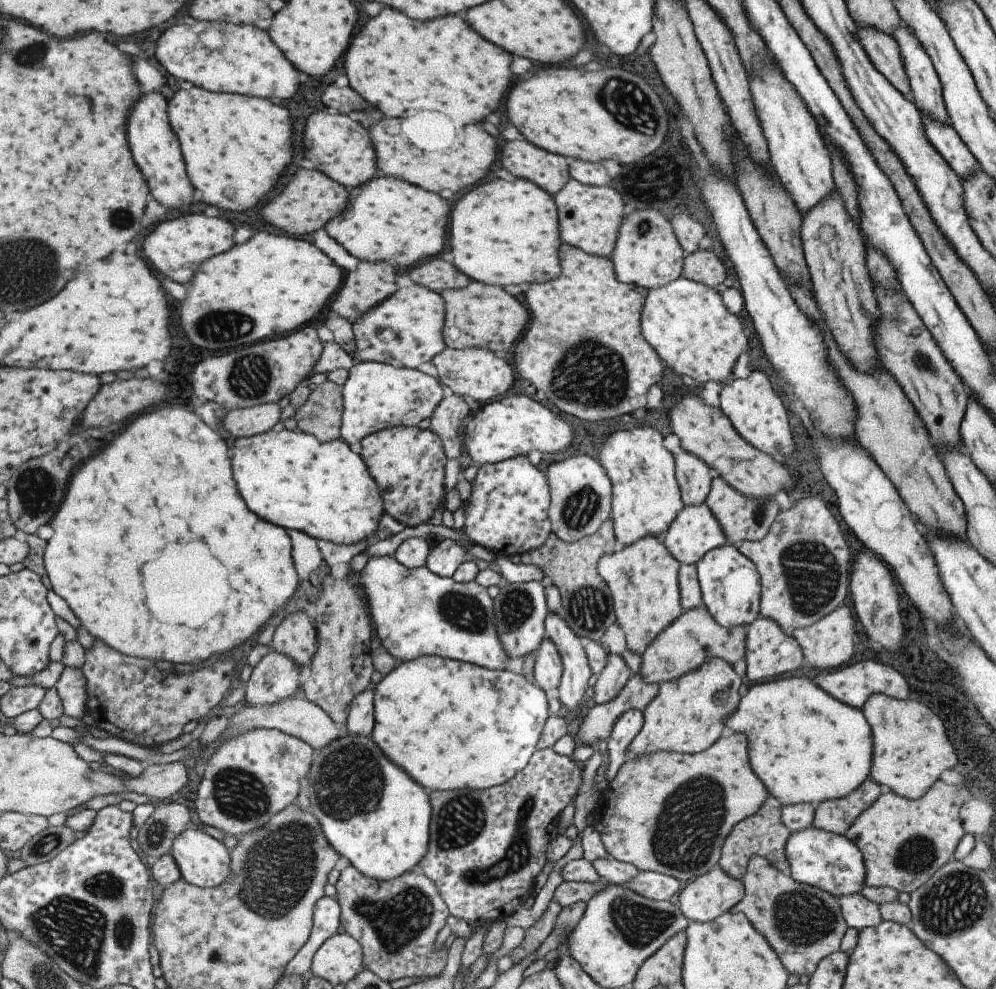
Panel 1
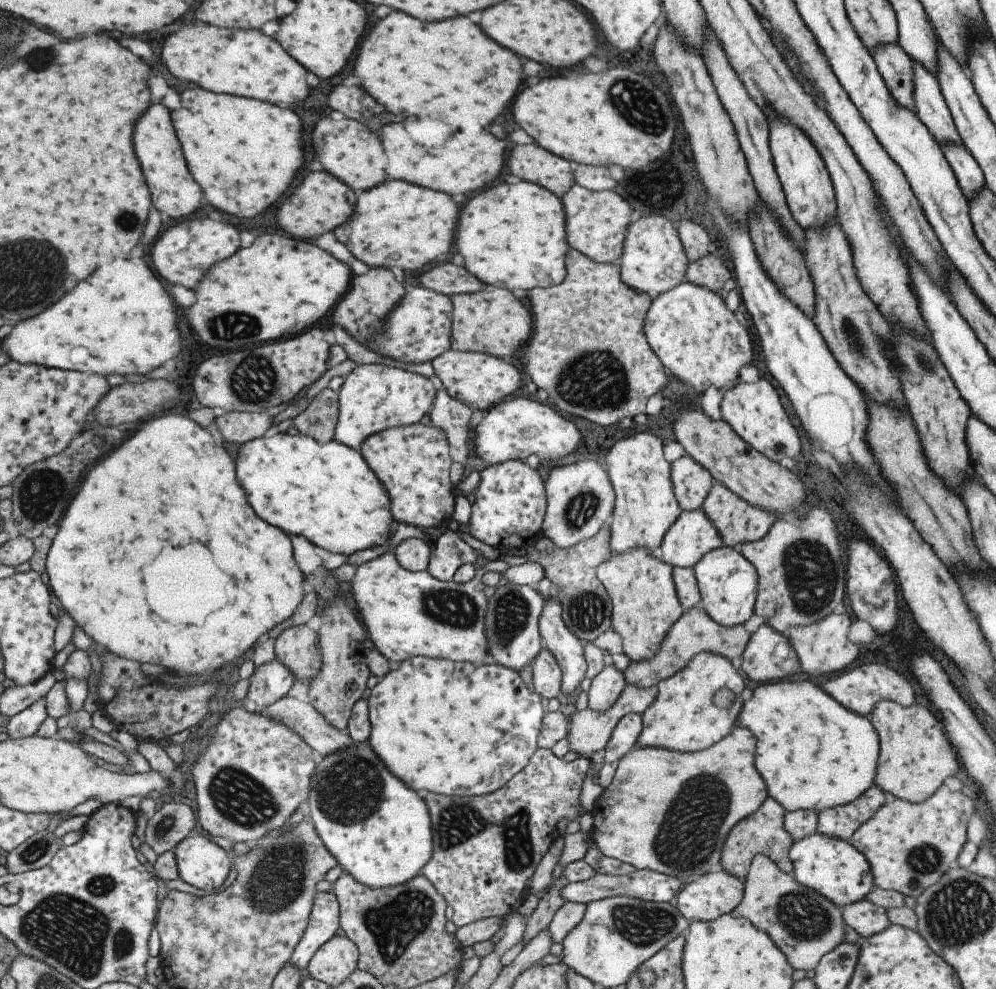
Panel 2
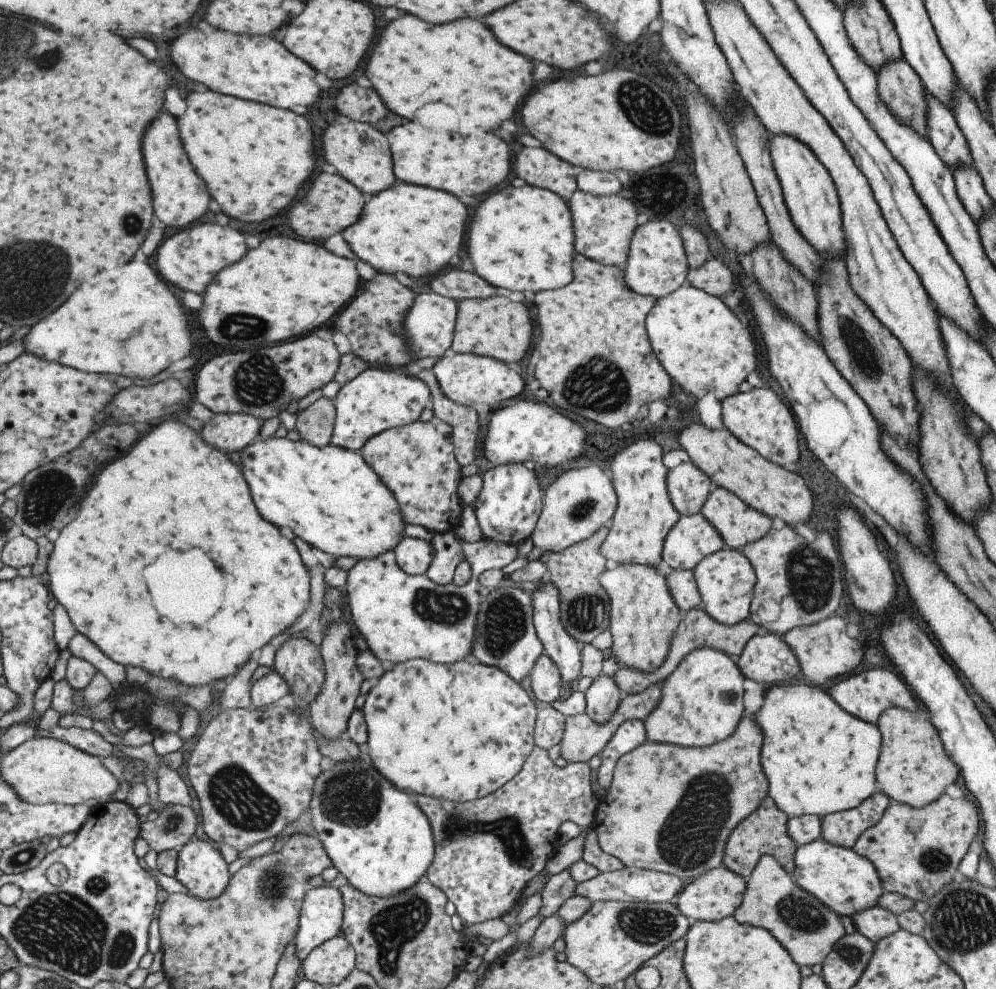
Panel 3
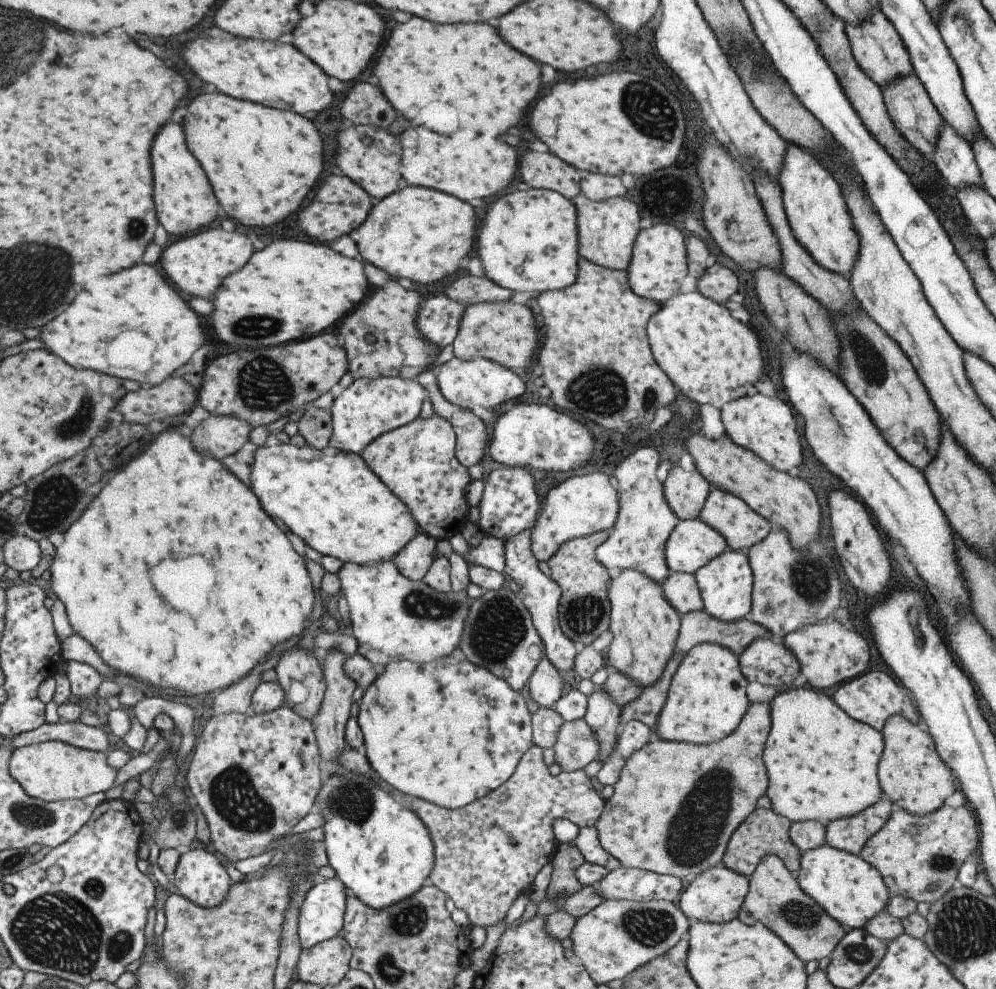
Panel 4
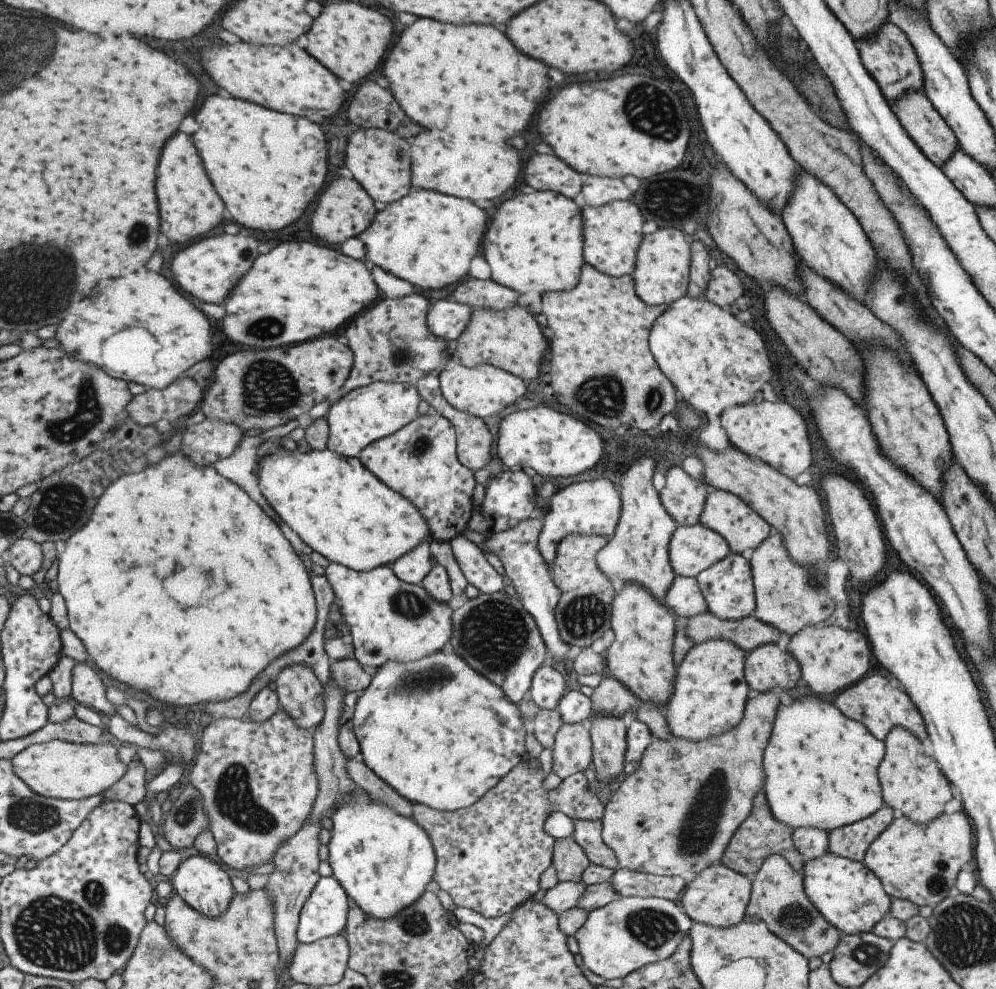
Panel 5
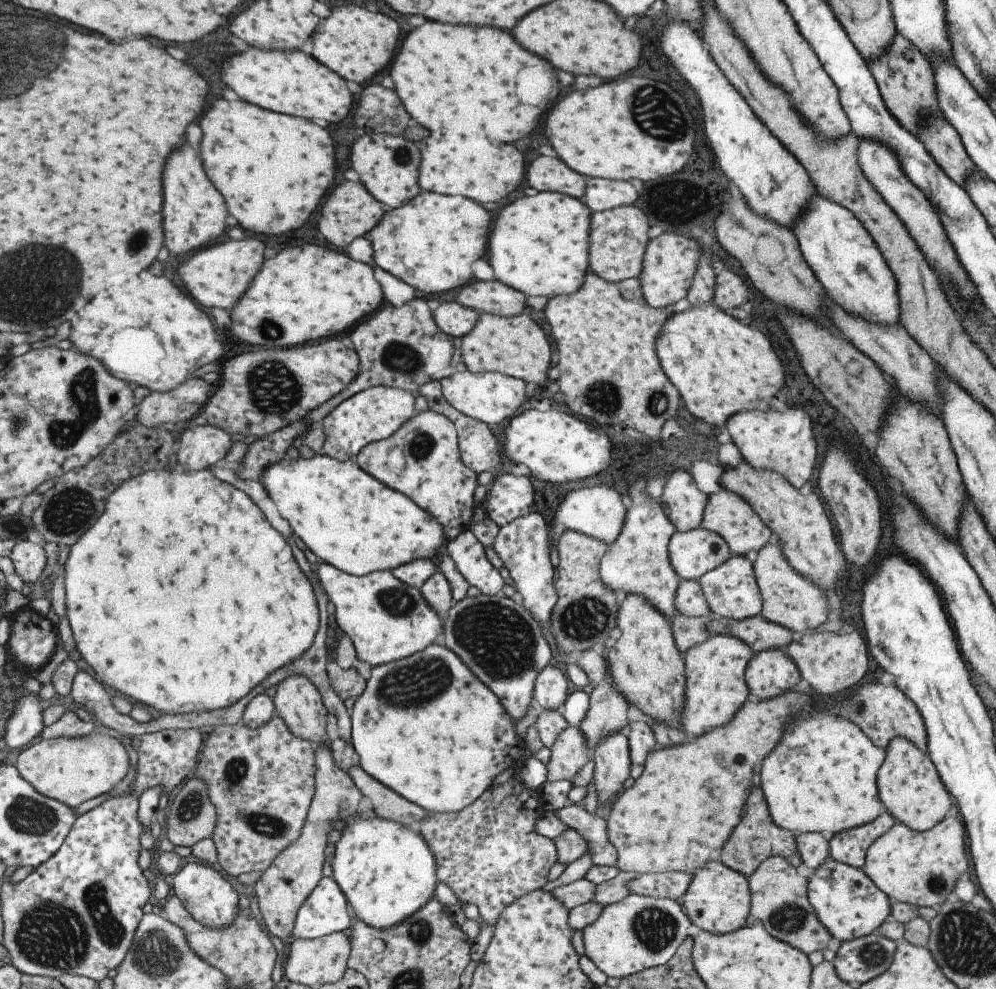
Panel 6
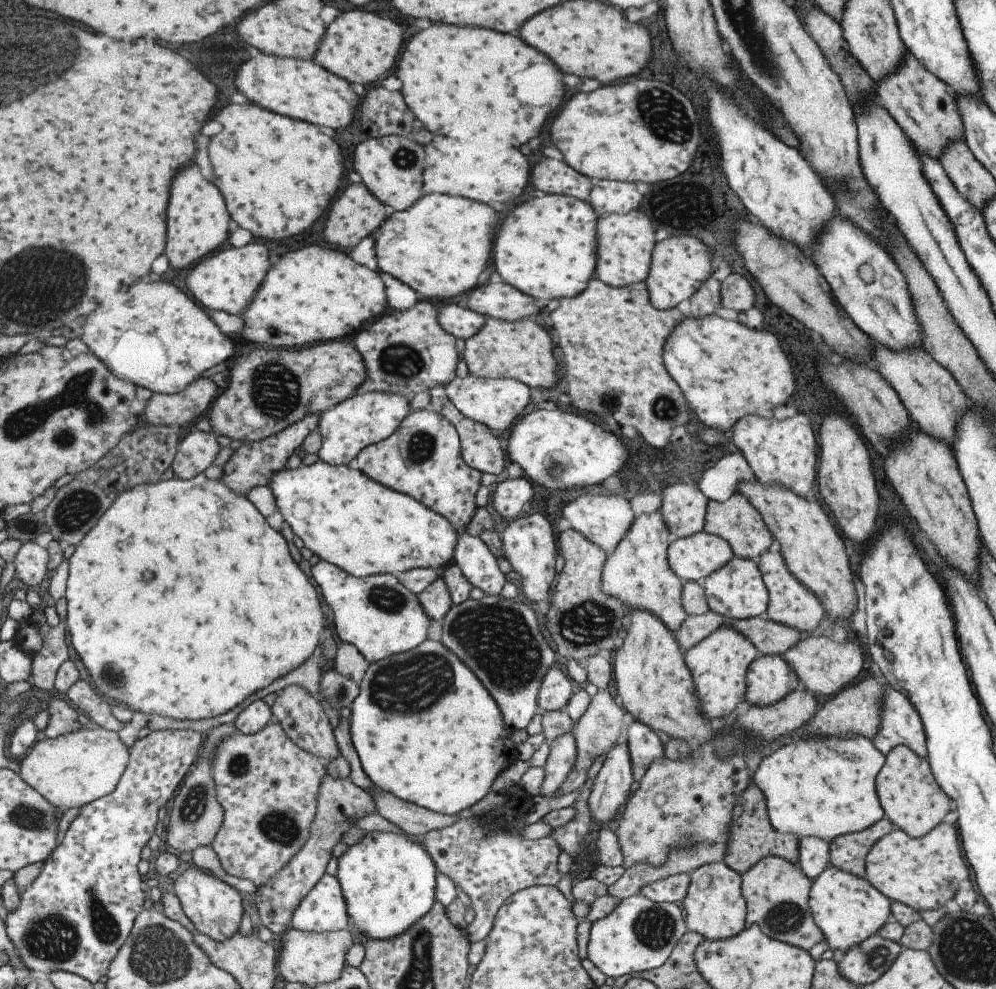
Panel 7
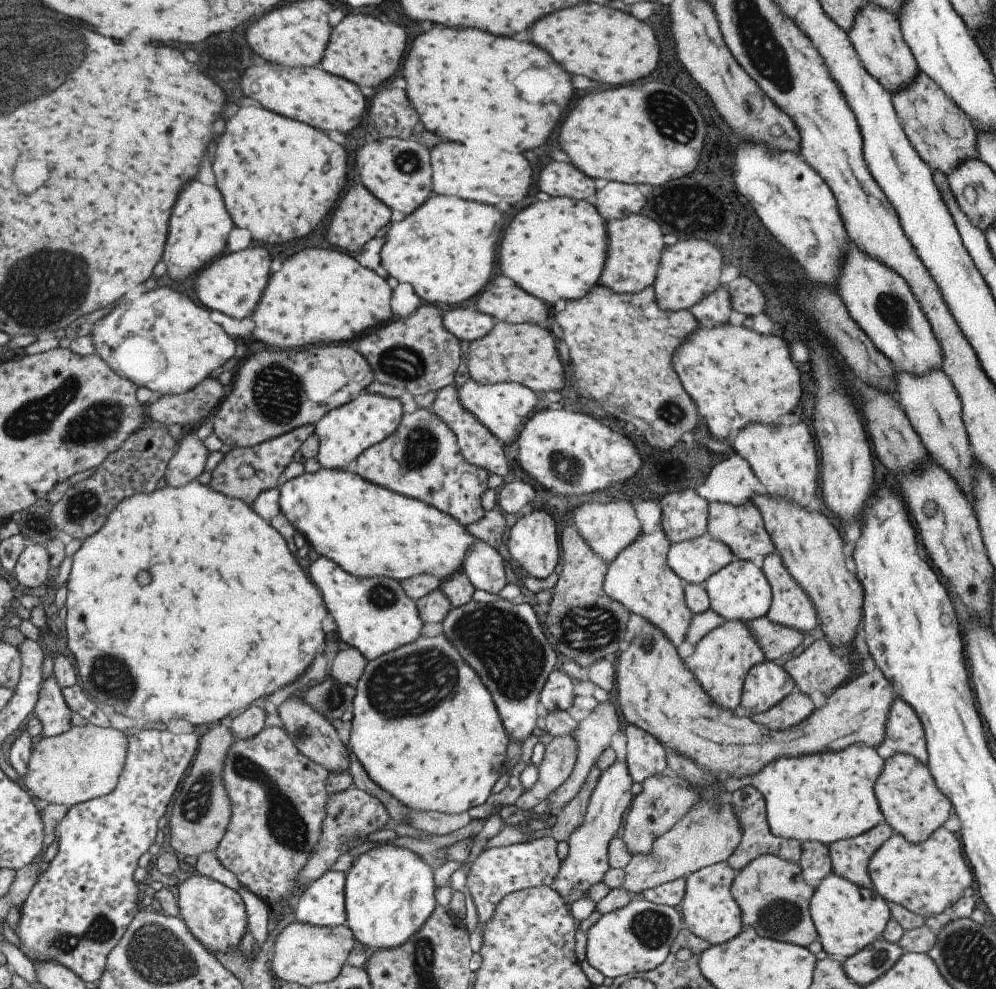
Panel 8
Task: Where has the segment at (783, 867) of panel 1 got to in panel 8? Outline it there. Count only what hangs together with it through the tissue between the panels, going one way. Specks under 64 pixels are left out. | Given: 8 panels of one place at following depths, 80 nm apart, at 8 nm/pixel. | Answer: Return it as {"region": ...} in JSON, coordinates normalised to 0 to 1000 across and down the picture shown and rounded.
{"region":[[[739,793],[731,806],[734,819],[736,819],[742,839],[744,839],[742,852],[729,871],[734,880],[740,882],[765,865],[777,865],[785,870],[801,874],[804,863],[803,851],[794,847],[776,845],[772,841],[766,805],[756,795]]]}

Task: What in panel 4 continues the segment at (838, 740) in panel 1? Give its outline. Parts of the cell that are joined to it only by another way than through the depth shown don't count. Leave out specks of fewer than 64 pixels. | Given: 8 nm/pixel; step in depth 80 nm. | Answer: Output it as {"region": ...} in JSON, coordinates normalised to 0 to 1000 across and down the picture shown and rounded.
{"region":[[[791,697],[782,699],[780,704],[777,704],[773,709],[773,738],[772,744],[769,746],[768,755],[765,758],[765,767],[770,784],[770,797],[768,805],[772,808],[774,819],[778,823],[788,826],[793,832],[801,832],[802,830],[818,830],[829,836],[835,829],[847,828],[862,823],[870,816],[877,815],[885,806],[887,806],[884,798],[882,787],[880,784],[880,775],[883,770],[887,758],[886,742],[883,739],[877,738],[870,732],[862,732],[846,718],[840,716],[836,712],[834,706],[830,706],[824,699],[816,697]]]}

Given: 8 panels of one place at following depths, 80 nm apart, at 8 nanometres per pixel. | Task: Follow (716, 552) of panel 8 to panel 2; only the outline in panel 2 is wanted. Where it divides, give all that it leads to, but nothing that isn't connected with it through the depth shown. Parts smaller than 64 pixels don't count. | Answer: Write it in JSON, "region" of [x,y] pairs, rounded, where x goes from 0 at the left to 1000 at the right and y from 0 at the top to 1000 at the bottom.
{"region":[[[702,514],[684,517],[664,545],[660,562],[673,573],[694,573],[708,560],[726,552],[715,528]]]}

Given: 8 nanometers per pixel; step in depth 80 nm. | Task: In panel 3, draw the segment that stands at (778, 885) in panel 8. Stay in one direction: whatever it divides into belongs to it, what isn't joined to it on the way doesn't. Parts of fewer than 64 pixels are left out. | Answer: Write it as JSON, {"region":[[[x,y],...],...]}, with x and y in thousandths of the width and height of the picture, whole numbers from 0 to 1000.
{"region":[[[766,865],[753,882],[749,890],[749,897],[745,906],[744,914],[736,921],[735,927],[738,932],[767,938],[774,946],[786,957],[792,967],[802,976],[815,978],[824,974],[829,965],[839,954],[840,949],[847,945],[846,935],[843,928],[832,920],[825,912],[822,912],[815,904],[800,896],[794,885],[791,885],[779,868]]]}

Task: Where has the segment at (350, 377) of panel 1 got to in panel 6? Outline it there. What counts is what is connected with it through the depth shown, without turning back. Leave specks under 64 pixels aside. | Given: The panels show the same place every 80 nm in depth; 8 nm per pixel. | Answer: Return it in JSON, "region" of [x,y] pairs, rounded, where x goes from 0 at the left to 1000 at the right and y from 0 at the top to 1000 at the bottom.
{"region":[[[380,390],[360,395],[343,404],[322,425],[316,426],[326,442],[322,452],[323,459],[340,467],[350,466],[367,449],[389,443],[414,422],[419,417],[415,412],[416,403],[409,395]]]}

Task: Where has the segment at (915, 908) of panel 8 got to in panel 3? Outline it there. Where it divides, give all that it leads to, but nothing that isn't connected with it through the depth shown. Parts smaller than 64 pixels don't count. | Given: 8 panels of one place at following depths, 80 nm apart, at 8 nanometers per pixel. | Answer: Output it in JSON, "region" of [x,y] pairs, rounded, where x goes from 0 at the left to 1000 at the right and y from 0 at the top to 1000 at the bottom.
{"region":[[[945,805],[920,818],[893,809],[889,823],[863,843],[855,858],[879,877],[887,903],[901,903],[916,911],[931,912],[941,900],[957,890],[963,870],[971,863],[983,839],[981,817],[967,809]]]}

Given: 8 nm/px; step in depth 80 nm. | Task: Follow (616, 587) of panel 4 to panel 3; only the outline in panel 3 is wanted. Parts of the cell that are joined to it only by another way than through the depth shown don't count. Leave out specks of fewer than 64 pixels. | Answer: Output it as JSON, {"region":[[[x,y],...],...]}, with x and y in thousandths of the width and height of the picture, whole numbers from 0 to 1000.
{"region":[[[626,569],[615,576],[607,575],[601,581],[600,587],[609,600],[612,613],[610,638],[615,649],[610,662],[617,664],[621,673],[638,676],[644,680],[654,680],[668,667],[677,637],[686,624],[670,597],[667,583],[661,580],[660,574]]]}

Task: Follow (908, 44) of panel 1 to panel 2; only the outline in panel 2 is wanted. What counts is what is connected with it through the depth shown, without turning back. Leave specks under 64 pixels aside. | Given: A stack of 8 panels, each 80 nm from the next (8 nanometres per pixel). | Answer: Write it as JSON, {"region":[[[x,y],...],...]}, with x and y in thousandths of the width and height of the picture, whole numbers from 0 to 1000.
{"region":[[[916,63],[916,68],[920,117],[942,147],[967,148],[939,76],[933,75],[923,64]]]}

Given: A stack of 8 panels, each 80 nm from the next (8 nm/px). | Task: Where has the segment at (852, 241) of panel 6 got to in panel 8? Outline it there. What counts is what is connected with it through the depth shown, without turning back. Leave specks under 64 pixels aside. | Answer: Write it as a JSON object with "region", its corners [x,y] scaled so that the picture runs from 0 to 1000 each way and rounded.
{"region":[[[852,247],[840,287],[842,299],[850,309],[856,326],[899,372],[909,374],[911,378],[929,378],[931,374],[937,374],[945,368],[946,357],[933,326],[911,287],[899,275],[870,261],[856,247]]]}

